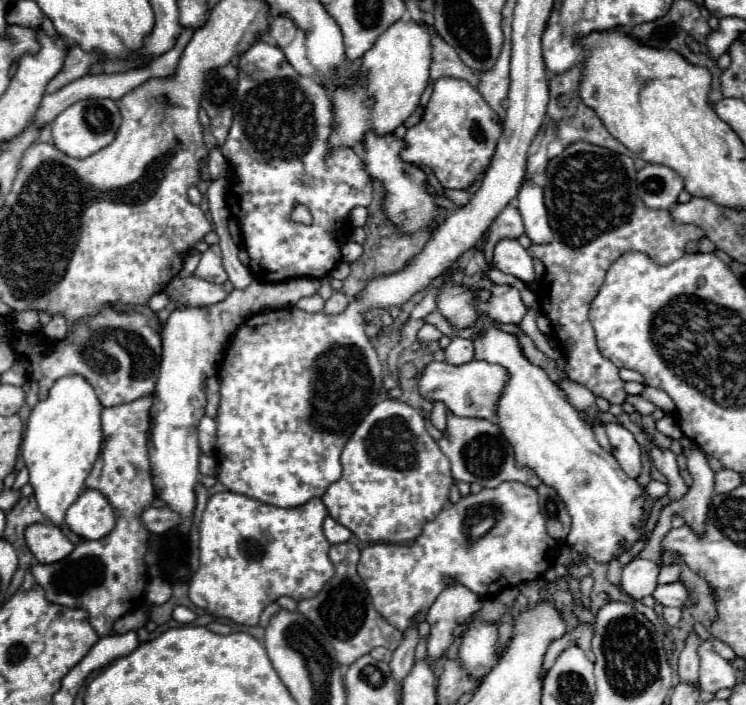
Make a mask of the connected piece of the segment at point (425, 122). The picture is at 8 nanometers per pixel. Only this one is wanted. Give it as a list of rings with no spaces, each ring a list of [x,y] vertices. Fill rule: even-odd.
[[[440,78],[434,84],[432,98],[424,108],[424,116],[406,132],[408,148],[400,152],[402,160],[426,166],[434,172],[444,188],[468,190],[480,174],[484,174],[502,136],[502,122],[496,112],[480,98],[480,92],[466,80]]]

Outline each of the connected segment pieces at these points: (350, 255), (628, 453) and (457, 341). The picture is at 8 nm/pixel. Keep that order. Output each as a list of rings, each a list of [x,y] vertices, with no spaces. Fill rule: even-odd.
[[[346,242],[346,244],[342,246],[342,258],[344,258],[344,262],[348,262],[348,264],[356,262],[356,258],[360,258],[360,254],[364,254],[364,248],[362,248],[362,244],[358,244],[358,242]]]
[[[610,422],[604,428],[612,444],[612,454],[616,456],[620,468],[626,472],[626,476],[638,478],[642,472],[642,452],[636,438],[618,422]]]
[[[456,336],[450,342],[450,346],[444,350],[444,354],[446,354],[446,362],[448,364],[460,366],[460,364],[466,364],[466,362],[474,360],[474,344],[472,344],[472,340]]]

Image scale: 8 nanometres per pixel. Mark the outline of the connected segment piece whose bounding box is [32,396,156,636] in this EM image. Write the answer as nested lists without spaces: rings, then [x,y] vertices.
[[[144,396],[102,410],[104,442],[100,456],[86,478],[86,488],[100,490],[108,498],[116,512],[114,530],[100,540],[80,542],[74,552],[60,562],[32,566],[36,582],[46,590],[46,598],[54,604],[84,608],[90,614],[90,624],[98,636],[114,634],[112,624],[140,606],[148,580],[144,554],[150,530],[142,524],[142,512],[150,508],[156,498],[148,460],[150,406],[152,396]]]

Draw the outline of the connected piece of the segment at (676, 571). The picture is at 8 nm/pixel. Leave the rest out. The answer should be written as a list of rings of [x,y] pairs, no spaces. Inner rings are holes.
[[[672,564],[672,566],[662,566],[660,576],[658,576],[658,584],[672,584],[680,578],[680,564]]]

